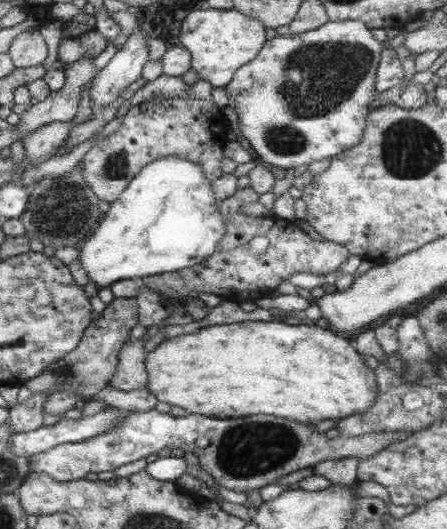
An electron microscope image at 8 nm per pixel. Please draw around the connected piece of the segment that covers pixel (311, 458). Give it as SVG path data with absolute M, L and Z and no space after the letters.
M155 408L139 414L131 414L125 410L120 411L118 425L112 431L96 436L91 440L87 439L73 444L64 443L42 454L37 454L35 457L31 457L31 467L34 471L47 473L59 481L68 483L85 477L87 473L98 474L101 471L114 471L125 463L139 461L151 453L157 453L161 449L169 447L174 452L192 451L193 454L197 455L200 467L212 475L218 484L237 493L246 493L277 483L279 478L283 476L294 473L298 469L316 466L325 460L348 457L360 460L371 456L371 454L375 455L389 444L404 440L411 435L407 431L399 431L399 433L371 433L351 438L338 436L334 439L327 439L316 430L309 428L310 425L309 423L299 424L294 420L282 419L282 417L273 417L273 415L249 415L249 417L241 417L241 419L219 420L214 417L193 414L188 414L186 417L173 417L167 413L159 413Z

